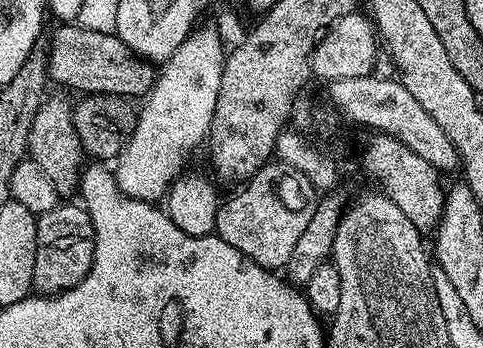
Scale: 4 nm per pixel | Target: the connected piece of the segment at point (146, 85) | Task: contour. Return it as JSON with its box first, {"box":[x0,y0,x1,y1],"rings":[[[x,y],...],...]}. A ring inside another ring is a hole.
{"box":[48,23,157,99],"rings":[[[64,23],[52,33],[48,46],[48,75],[53,82],[77,89],[77,94],[109,93],[125,99],[143,98],[156,82],[157,66],[132,53],[115,33],[90,31],[79,23]]]}

